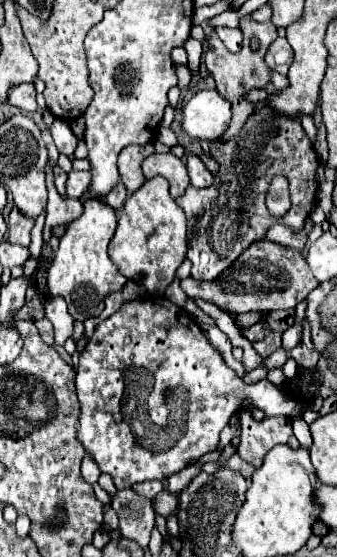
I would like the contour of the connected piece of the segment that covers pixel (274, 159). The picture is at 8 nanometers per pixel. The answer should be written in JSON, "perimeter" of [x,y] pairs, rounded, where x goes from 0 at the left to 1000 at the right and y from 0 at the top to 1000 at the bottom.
{"perimeter":[[[757,197],[727,230],[680,255],[626,255],[626,280],[650,294],[650,309],[632,334],[585,341],[573,334],[519,363],[555,384],[555,463],[573,470],[567,496],[585,503],[632,503],[656,485],[680,481],[685,470],[751,434],[774,431],[804,409],[804,384],[786,370],[786,352],[810,316],[834,312],[858,327],[864,373],[834,388],[834,402],[858,406],[869,417],[899,413],[917,381],[935,370],[941,330],[935,309],[917,305],[923,259],[893,230],[893,219],[858,219],[852,212],[822,212],[798,197]]]}

